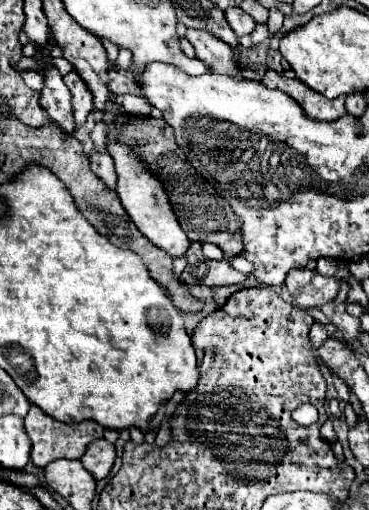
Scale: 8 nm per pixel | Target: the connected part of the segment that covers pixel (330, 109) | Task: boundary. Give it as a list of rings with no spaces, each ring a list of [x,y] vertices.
[[[268,70],[262,84],[270,90],[282,90],[288,96],[292,96],[292,100],[296,100],[302,108],[302,112],[312,118],[312,120],[322,120],[322,122],[334,122],[338,118],[342,118],[346,114],[344,108],[344,96],[336,98],[336,100],[324,100],[324,96],[320,96],[318,92],[308,90],[308,86],[300,80],[290,80],[280,76],[274,70]]]

